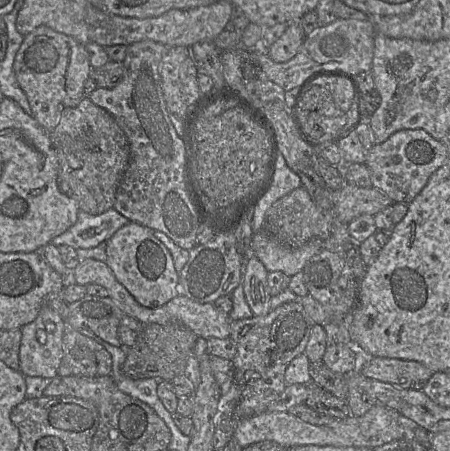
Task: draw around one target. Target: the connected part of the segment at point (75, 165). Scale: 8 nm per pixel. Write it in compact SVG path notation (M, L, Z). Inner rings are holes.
M85 96L76 107L65 108L61 112L57 125L49 135L58 159L57 183L60 191L76 200L81 211L92 215L102 214L112 208L130 159L126 135L112 115Z

